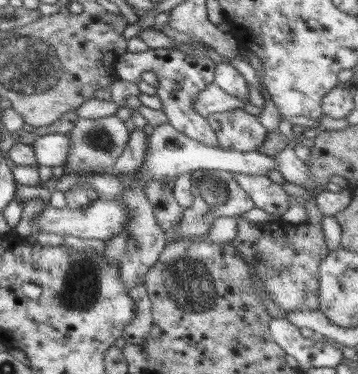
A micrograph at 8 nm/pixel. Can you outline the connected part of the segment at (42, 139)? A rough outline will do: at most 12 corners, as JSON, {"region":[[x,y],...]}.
{"region":[[49,133],[32,147],[40,166],[62,167],[70,137]]}

